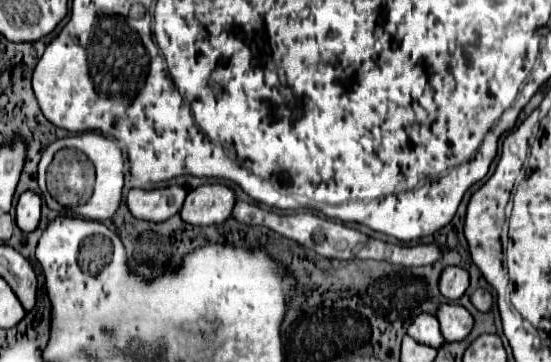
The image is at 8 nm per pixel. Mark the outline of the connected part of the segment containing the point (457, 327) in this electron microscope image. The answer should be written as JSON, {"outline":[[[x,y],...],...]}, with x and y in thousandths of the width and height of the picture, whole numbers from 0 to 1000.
{"outline":[[[802,840],[791,873],[795,873],[809,945],[842,939],[853,923],[857,895],[860,895],[857,867],[835,840]]]}

